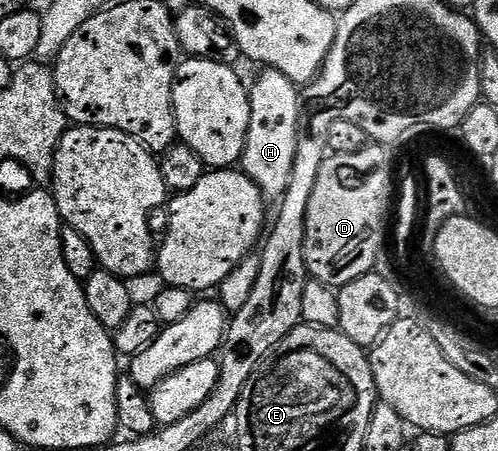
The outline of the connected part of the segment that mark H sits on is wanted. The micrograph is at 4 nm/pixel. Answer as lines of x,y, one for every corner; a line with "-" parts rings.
273,68
261,71
261,76
253,84
250,84
248,101
250,102
250,130
246,134
246,146
240,155
239,167
258,186
258,190
265,201
279,201
283,197
286,186
290,180
294,166
294,150
298,144
298,130
300,124
301,93
297,85
293,84
286,74
282,74

